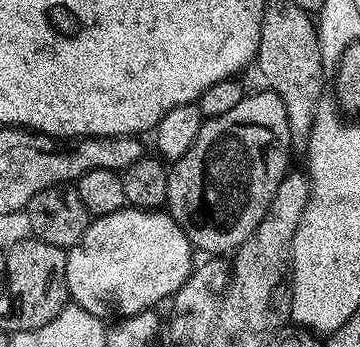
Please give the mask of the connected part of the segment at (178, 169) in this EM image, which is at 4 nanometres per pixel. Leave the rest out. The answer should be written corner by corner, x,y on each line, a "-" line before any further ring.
247,92
240,103
232,107
232,111
203,120
191,147
179,161
169,166
165,208
199,254
230,255
237,251
264,219
280,183
291,168
292,154
284,104
274,92
263,92

